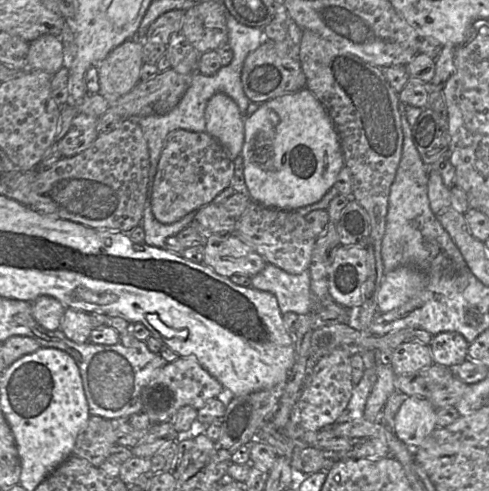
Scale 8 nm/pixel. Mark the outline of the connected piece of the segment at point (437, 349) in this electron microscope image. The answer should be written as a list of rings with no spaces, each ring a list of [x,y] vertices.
[[[457,332],[435,334],[429,344],[433,363],[446,367],[461,364],[467,359],[469,345]]]

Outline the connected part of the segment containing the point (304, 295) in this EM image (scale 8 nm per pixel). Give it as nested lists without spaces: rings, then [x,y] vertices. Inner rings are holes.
[[[267,263],[259,273],[251,277],[250,287],[272,293],[282,314],[294,312],[304,315],[314,311],[309,268],[300,274],[290,274]]]

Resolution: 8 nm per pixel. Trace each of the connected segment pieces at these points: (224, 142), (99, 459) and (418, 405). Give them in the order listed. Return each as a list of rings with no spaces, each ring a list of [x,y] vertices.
[[[217,93],[205,109],[206,132],[215,138],[234,161],[244,143],[244,116],[237,104],[226,94]]]
[[[90,416],[87,425],[79,433],[73,455],[99,467],[117,445],[111,421],[99,416]]]
[[[407,396],[394,416],[394,432],[409,448],[418,447],[437,427],[436,408],[428,399]]]

